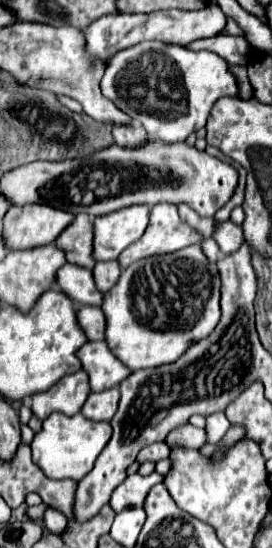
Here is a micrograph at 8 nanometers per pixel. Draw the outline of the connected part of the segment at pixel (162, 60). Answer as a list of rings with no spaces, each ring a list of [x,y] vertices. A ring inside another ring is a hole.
[[[160,41],[138,43],[134,47],[128,47],[126,51],[120,51],[118,55],[114,55],[114,59],[110,59],[110,63],[104,71],[100,89],[102,89],[102,95],[108,97],[118,109],[126,111],[132,119],[142,123],[142,127],[146,129],[146,133],[152,139],[160,139],[162,143],[186,141],[186,137],[190,133],[194,133],[206,125],[206,119],[208,119],[210,109],[216,103],[216,99],[220,99],[224,95],[236,97],[240,93],[238,79],[232,75],[230,63],[224,57],[216,55],[214,51],[206,51],[206,49],[192,51],[184,45],[166,45]],[[126,101],[142,101],[148,111],[138,111],[138,109],[130,107]]]

